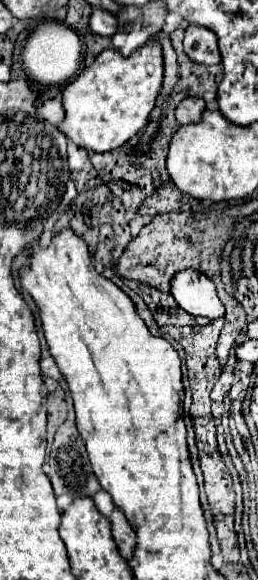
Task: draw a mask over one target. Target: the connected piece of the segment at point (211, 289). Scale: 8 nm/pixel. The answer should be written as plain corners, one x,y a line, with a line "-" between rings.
179,270
171,280
171,294
175,296
177,304
191,316
205,316
215,320
225,314
215,284
199,270

